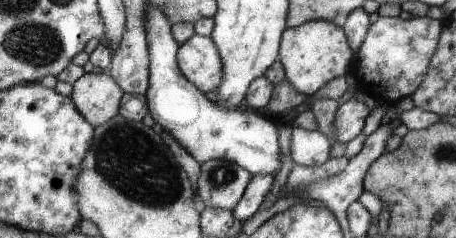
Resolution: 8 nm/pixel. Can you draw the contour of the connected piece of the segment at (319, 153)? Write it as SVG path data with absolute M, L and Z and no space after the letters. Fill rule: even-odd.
M297 126L292 130L290 157L295 165L321 165L330 159L332 143L328 135L319 130L309 131Z

